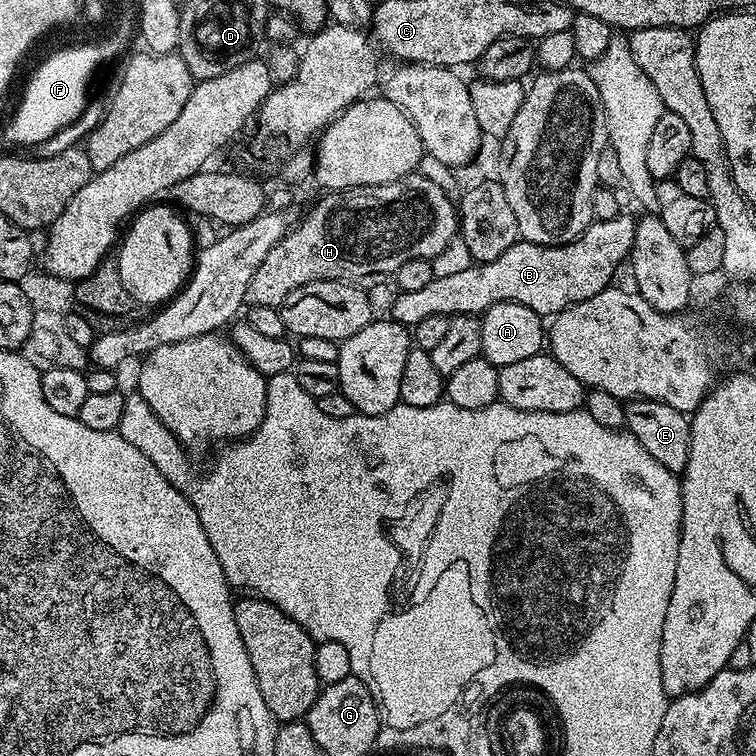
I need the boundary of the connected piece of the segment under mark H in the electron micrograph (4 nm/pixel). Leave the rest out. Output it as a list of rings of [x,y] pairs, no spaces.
[[[413,174],[411,176],[403,176],[394,182],[386,182],[382,186],[358,186],[357,188],[345,188],[343,192],[328,192],[324,197],[313,206],[308,212],[308,217],[304,221],[297,223],[288,229],[288,233],[282,238],[282,242],[278,242],[274,246],[274,250],[270,250],[270,254],[266,254],[266,258],[262,258],[262,266],[258,266],[258,270],[254,270],[254,278],[250,278],[250,286],[246,297],[247,303],[252,306],[270,306],[271,308],[279,308],[282,301],[287,298],[294,290],[298,290],[298,286],[306,286],[310,282],[318,282],[319,280],[346,280],[349,282],[365,282],[371,276],[384,276],[387,274],[395,274],[398,266],[402,266],[402,262],[410,262],[410,258],[422,258],[423,260],[433,260],[436,256],[443,253],[443,250],[450,245],[450,242],[458,234],[458,208],[452,200],[431,180],[428,176],[420,176],[421,174]]]

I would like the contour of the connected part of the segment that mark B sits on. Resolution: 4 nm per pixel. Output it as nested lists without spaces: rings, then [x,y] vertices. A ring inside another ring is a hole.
[[[624,212],[612,219],[592,221],[578,239],[568,244],[546,246],[519,239],[496,261],[473,263],[472,268],[436,277],[419,290],[397,291],[391,319],[397,324],[415,326],[422,318],[430,318],[430,314],[479,317],[498,302],[518,302],[530,306],[541,318],[555,317],[562,309],[611,285],[618,266],[631,255],[635,230],[635,217]]]

